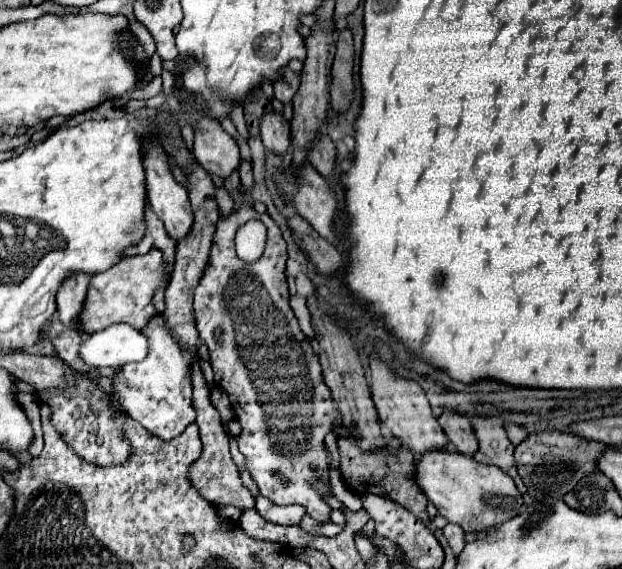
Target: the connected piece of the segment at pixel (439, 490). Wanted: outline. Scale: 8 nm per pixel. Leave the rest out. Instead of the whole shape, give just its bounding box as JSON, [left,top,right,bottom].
[413,450,523,534]

